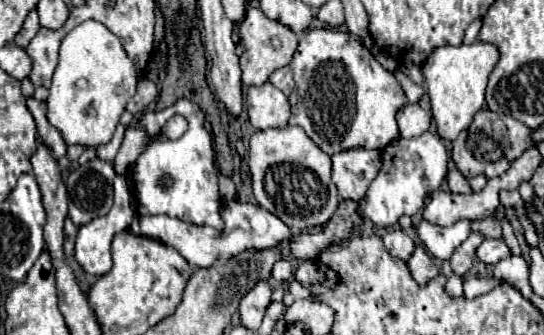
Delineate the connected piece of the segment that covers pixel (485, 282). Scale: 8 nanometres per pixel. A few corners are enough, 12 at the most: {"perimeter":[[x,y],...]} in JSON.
{"perimeter":[[493,276],[465,278],[465,296],[475,298],[505,280]]}

